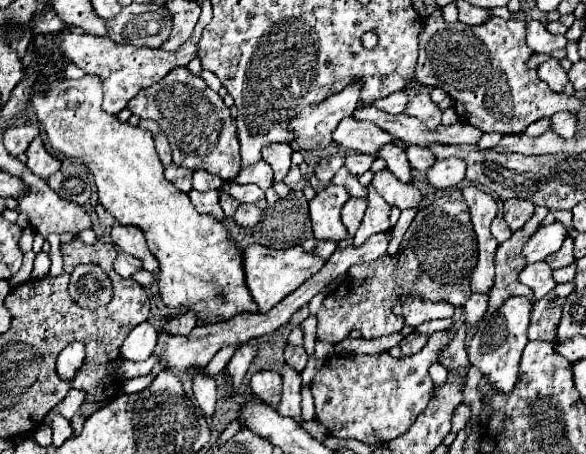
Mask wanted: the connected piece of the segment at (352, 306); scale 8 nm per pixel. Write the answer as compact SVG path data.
M455 188L455 190L449 190L447 196L435 200L431 206L417 212L413 224L403 236L401 250L395 256L385 254L377 258L377 262L353 266L347 272L347 278L331 294L325 296L321 308L317 310L317 320L319 320L317 336L319 340L337 344L343 338L347 338L353 328L357 328L363 334L363 338L379 338L379 336L399 332L403 328L403 320L401 316L393 316L393 310L391 310L391 304L397 296L421 296L427 300L447 300L453 306L463 306L471 296L469 280L471 280L473 264L477 264L477 238L471 226L469 208L461 196L461 190Z

